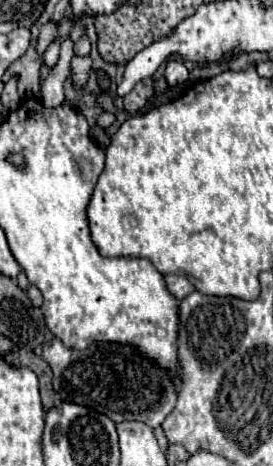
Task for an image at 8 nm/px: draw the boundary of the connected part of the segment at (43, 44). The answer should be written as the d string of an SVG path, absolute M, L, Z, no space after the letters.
M53 21L45 23L41 27L41 33L39 33L39 45L37 45L37 51L39 53L45 53L45 49L49 47L49 43L55 39L55 33L57 33L57 25Z

